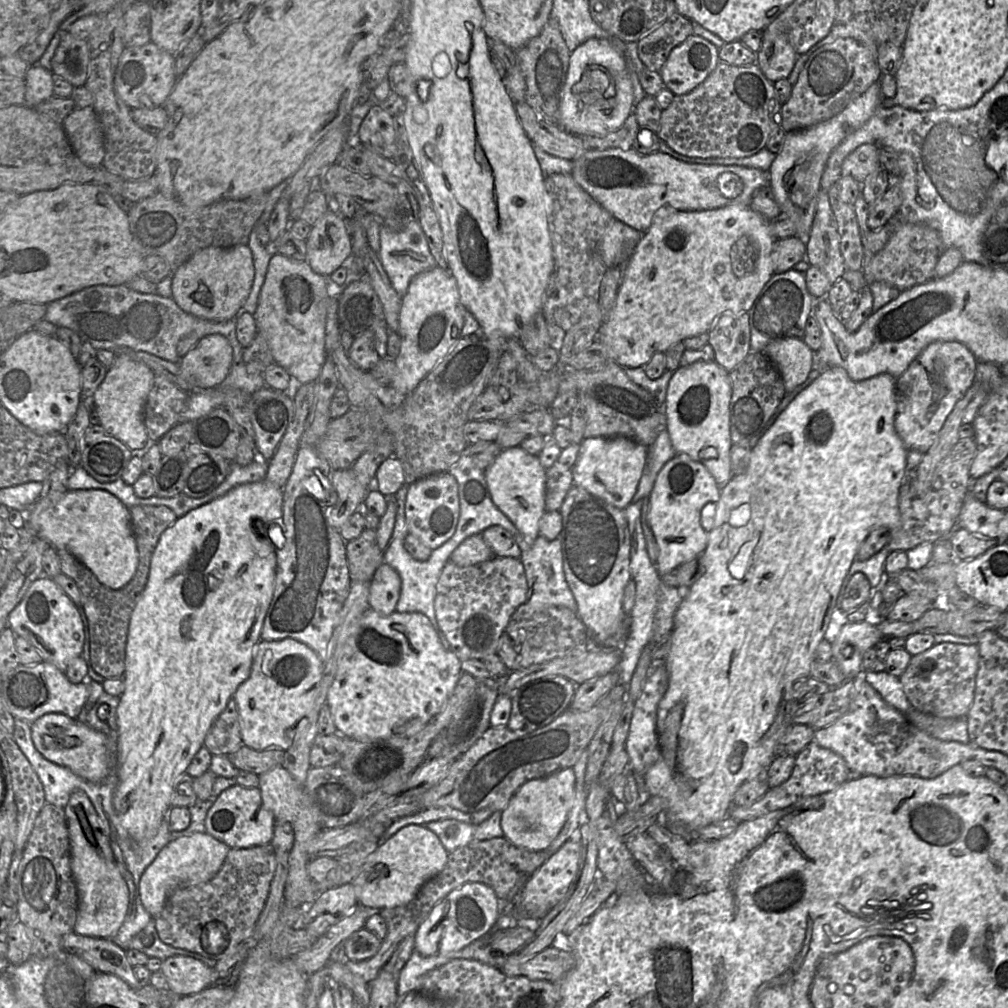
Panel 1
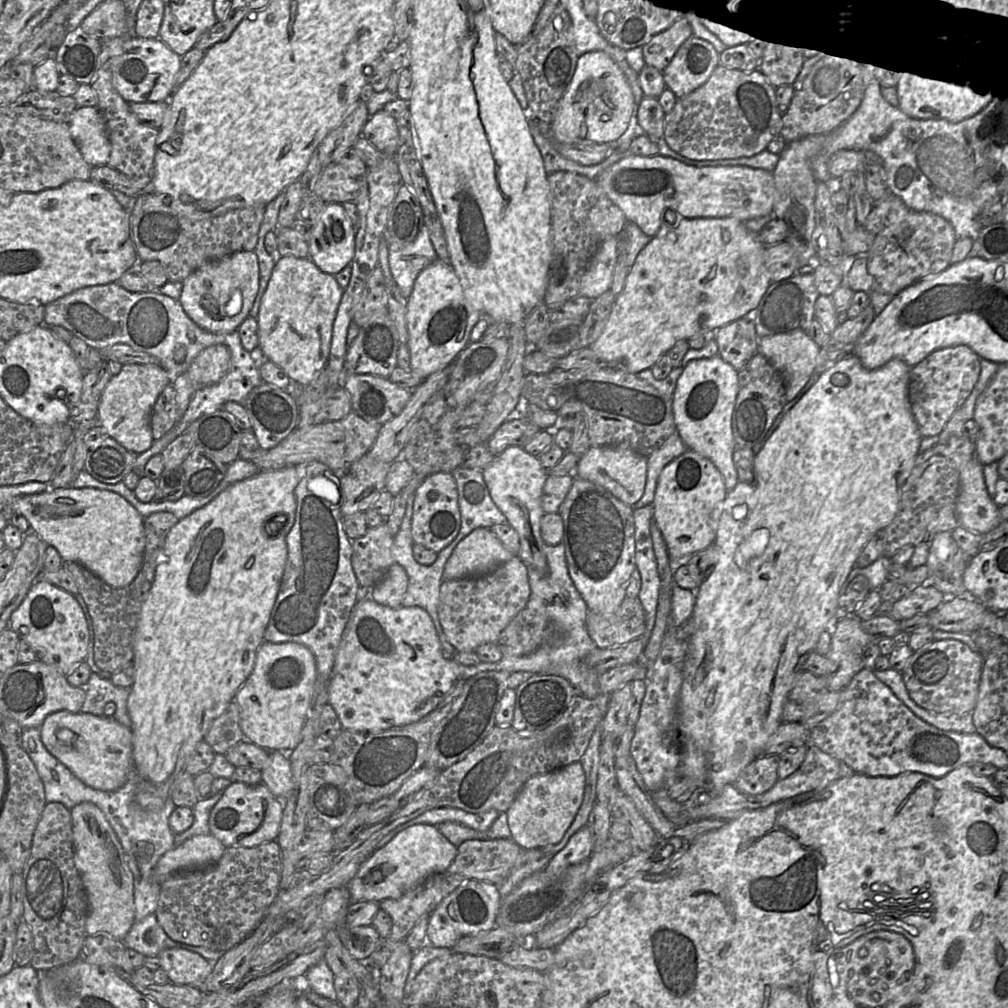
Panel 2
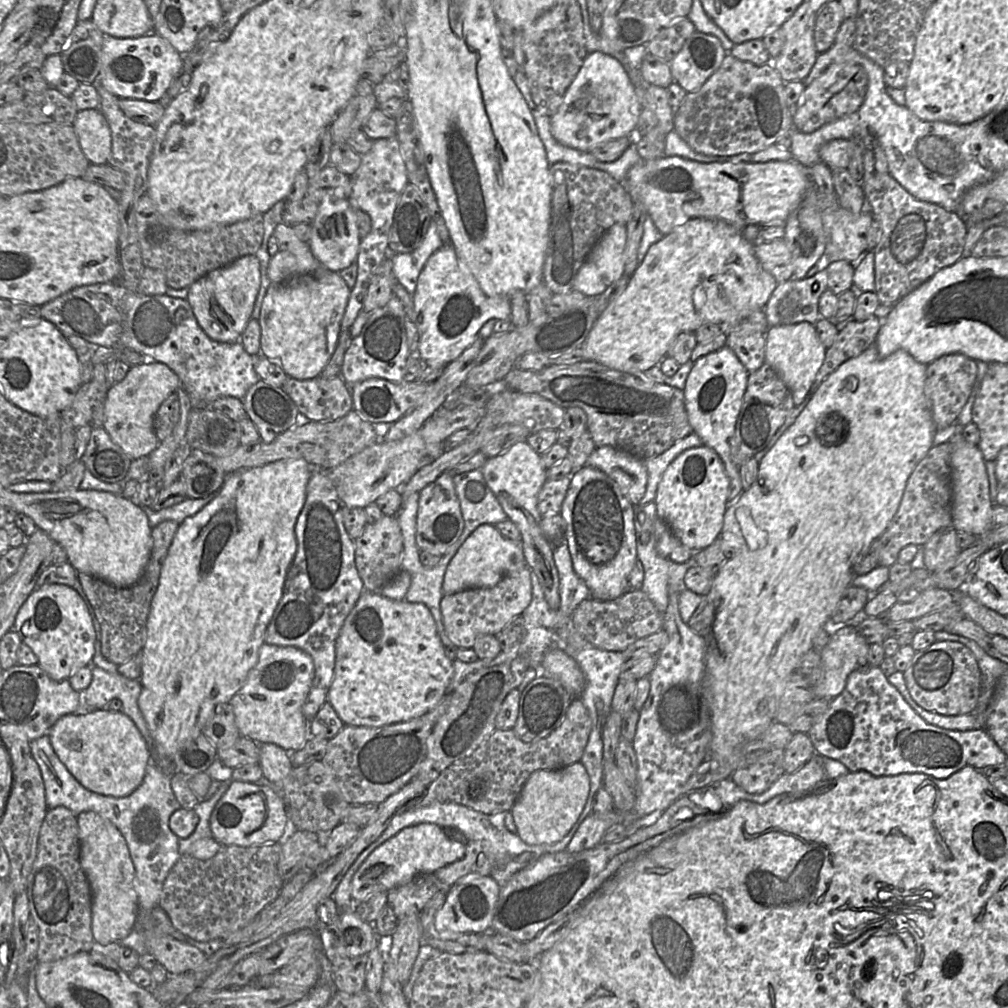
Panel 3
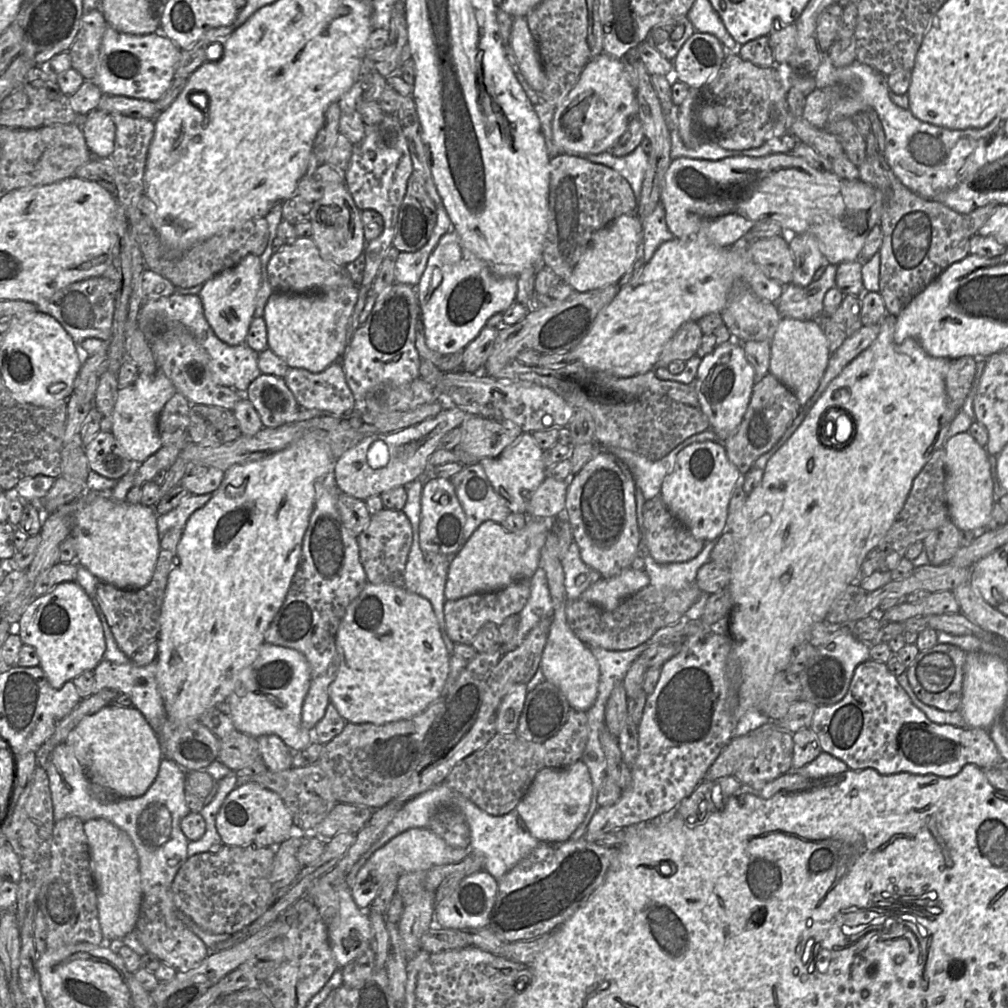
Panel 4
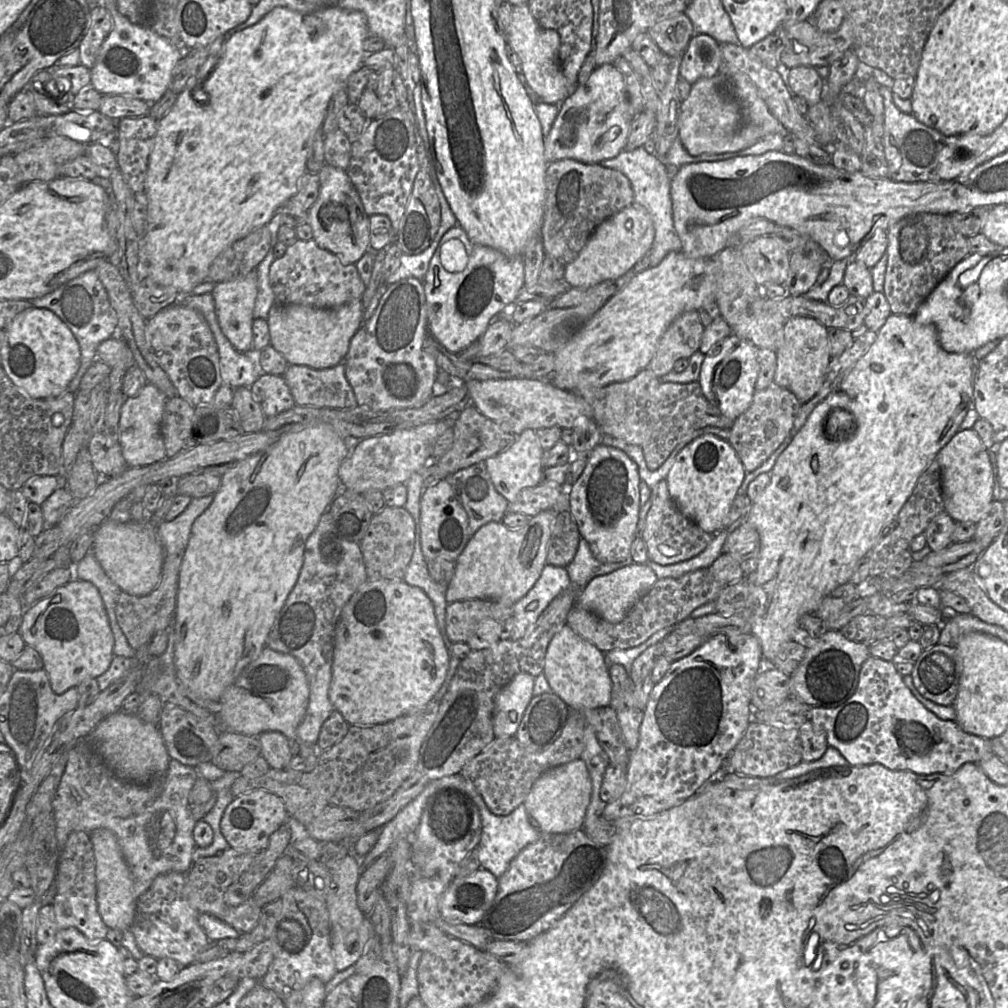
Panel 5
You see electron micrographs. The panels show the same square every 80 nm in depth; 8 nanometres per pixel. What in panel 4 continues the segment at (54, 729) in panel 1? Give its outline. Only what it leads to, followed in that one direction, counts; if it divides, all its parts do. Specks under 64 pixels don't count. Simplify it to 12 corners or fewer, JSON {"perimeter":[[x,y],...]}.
{"perimeter":[[112,704],[69,733],[90,782],[144,795],[163,759],[134,707]]}

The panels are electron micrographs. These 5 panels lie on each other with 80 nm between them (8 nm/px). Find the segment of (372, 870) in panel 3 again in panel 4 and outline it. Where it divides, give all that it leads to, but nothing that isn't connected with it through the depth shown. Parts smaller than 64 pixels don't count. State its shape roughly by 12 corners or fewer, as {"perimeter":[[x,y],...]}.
{"perimeter":[[413,828],[378,849],[351,893],[367,911],[388,876],[462,861],[428,828]]}

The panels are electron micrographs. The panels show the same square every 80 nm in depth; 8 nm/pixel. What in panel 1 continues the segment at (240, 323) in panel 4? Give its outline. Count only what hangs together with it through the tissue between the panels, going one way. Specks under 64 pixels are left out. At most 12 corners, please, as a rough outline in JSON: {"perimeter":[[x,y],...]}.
{"perimeter":[[244,244],[207,247],[170,276],[171,298],[209,321],[243,312],[255,276]]}

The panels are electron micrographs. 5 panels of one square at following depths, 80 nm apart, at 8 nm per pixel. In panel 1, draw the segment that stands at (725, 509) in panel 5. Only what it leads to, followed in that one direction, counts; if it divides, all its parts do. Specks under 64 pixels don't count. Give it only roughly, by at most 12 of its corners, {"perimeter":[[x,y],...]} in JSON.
{"perimeter":[[677,454],[659,471],[647,521],[662,576],[701,555],[702,510],[720,490]]}

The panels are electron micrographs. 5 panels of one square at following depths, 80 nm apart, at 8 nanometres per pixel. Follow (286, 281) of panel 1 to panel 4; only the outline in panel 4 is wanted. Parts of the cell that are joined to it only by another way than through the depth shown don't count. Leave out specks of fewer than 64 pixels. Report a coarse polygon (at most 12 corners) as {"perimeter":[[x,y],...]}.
{"perimeter":[[358,286],[274,292],[267,347],[319,373],[340,360]]}

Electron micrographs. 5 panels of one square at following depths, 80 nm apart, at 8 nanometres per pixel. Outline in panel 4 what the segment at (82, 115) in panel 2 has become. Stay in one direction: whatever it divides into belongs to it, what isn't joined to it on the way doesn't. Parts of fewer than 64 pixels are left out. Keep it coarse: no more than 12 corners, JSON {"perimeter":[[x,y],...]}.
{"perimeter":[[101,110],[86,114],[82,133],[94,158],[110,157],[115,124]]}

